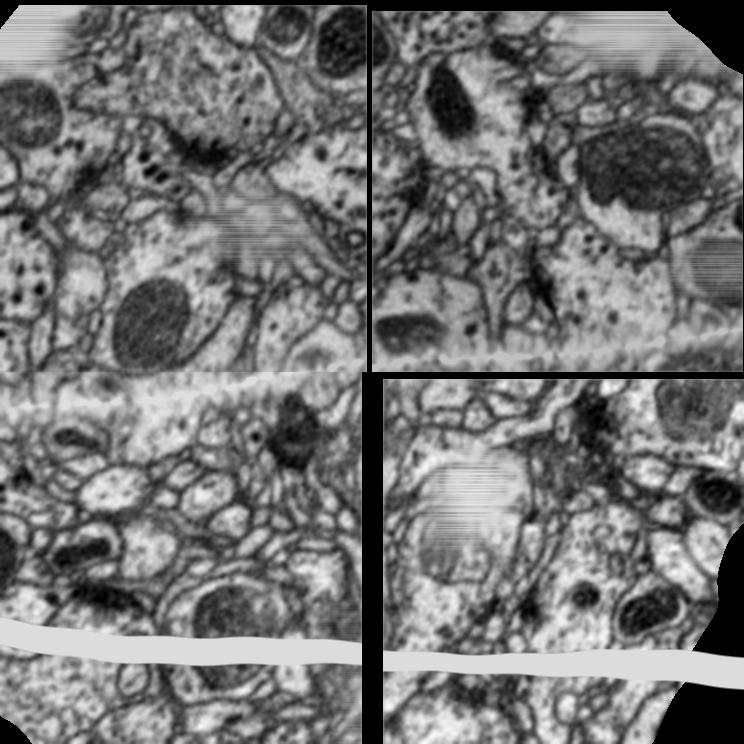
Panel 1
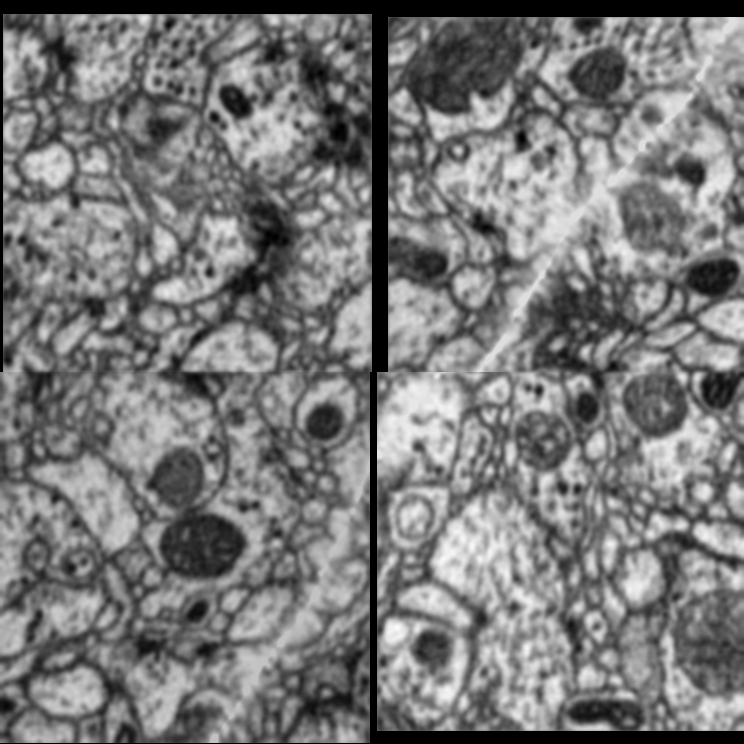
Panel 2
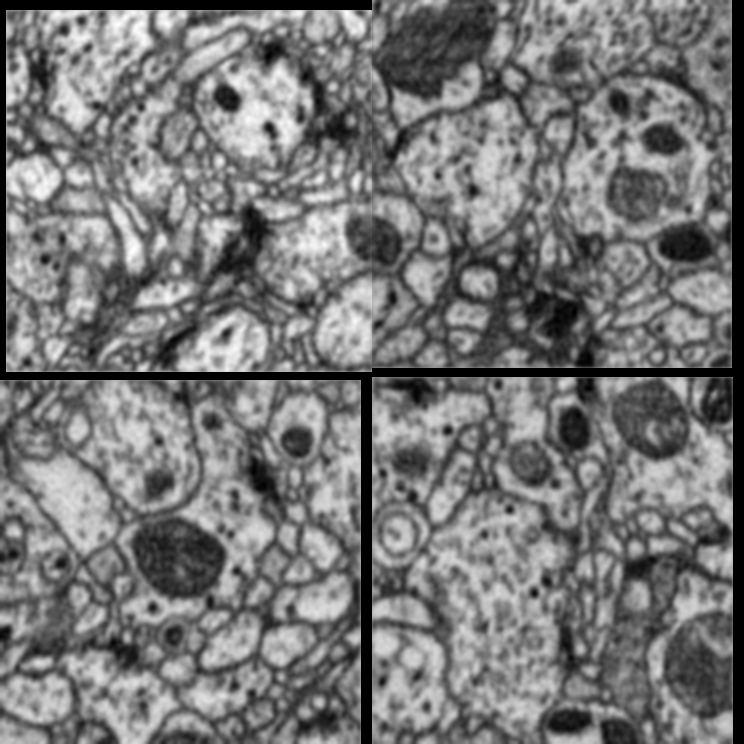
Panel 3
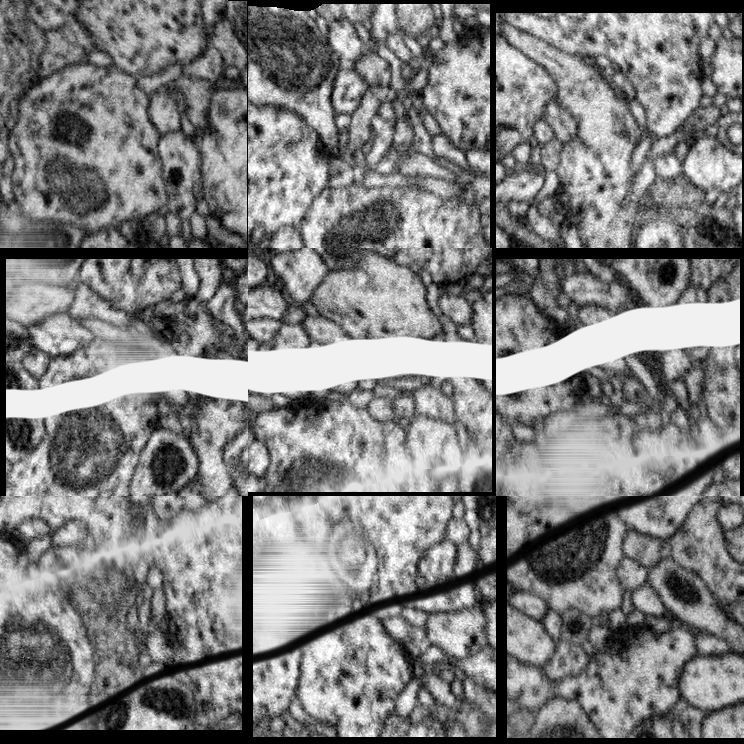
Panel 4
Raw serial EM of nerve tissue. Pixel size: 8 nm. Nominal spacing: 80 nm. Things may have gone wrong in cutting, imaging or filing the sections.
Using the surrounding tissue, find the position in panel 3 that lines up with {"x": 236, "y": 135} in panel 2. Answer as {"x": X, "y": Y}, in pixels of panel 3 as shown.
{"x": 232, "y": 135}

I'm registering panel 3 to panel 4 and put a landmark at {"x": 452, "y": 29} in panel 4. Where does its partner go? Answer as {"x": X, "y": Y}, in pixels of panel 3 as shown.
{"x": 284, "y": 46}

